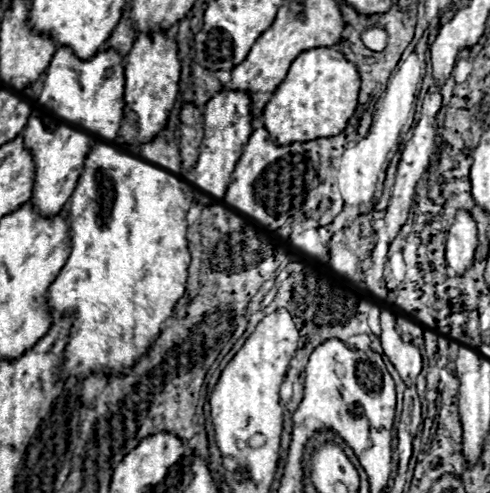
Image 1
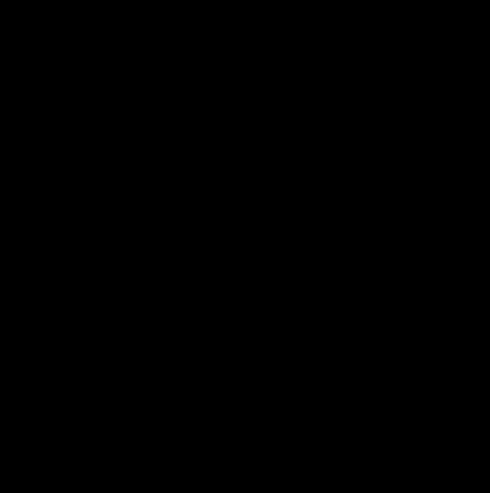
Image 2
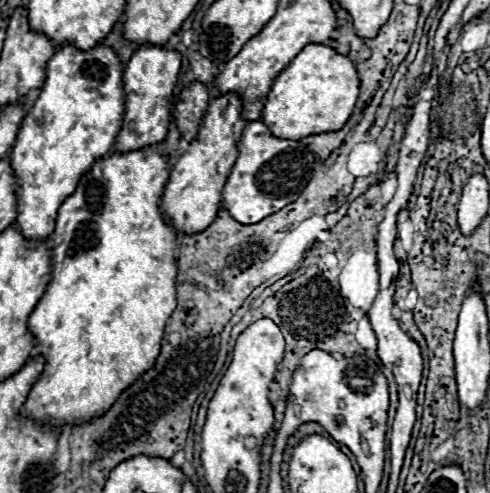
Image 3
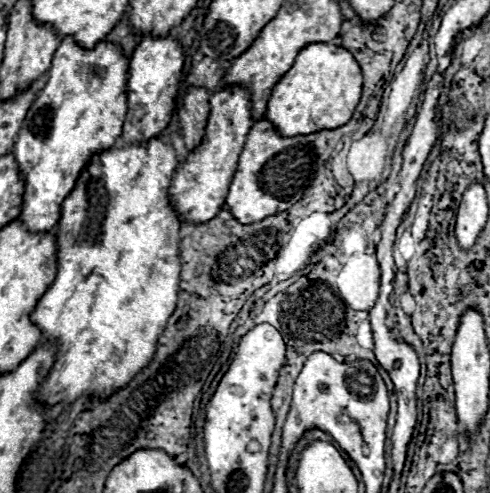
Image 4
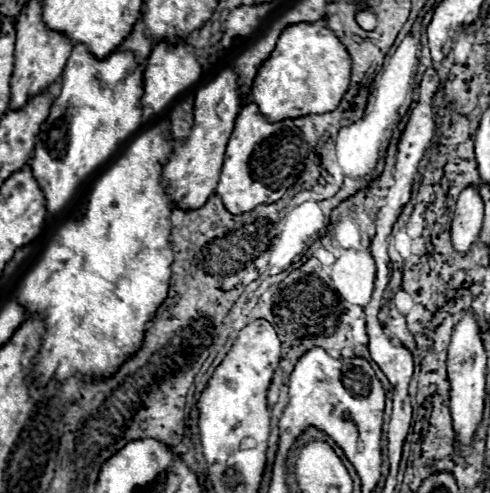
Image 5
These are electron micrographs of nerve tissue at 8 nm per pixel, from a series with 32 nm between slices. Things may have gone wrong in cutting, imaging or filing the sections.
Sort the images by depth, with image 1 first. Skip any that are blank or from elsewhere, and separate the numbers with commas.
1, 5, 4, 3

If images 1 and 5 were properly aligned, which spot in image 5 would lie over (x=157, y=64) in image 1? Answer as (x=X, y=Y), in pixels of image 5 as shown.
(x=178, y=66)

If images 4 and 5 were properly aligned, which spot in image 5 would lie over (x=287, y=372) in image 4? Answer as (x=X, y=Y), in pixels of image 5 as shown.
(x=281, y=366)

